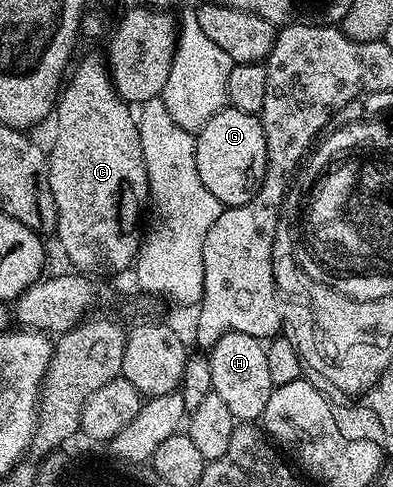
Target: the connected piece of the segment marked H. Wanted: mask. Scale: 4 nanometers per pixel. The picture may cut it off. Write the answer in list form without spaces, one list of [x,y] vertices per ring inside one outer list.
[[[228,333],[213,344],[207,356],[211,363],[213,392],[223,398],[223,403],[227,403],[234,419],[241,423],[253,423],[264,418],[267,399],[271,399],[274,386],[267,372],[267,355],[262,338]]]

